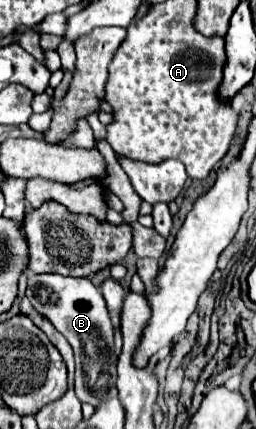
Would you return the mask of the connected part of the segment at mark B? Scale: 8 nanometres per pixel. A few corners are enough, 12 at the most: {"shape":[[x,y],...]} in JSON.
{"shape":[[31,273],[27,299],[69,341],[75,393],[117,397],[113,325],[85,277]]}

